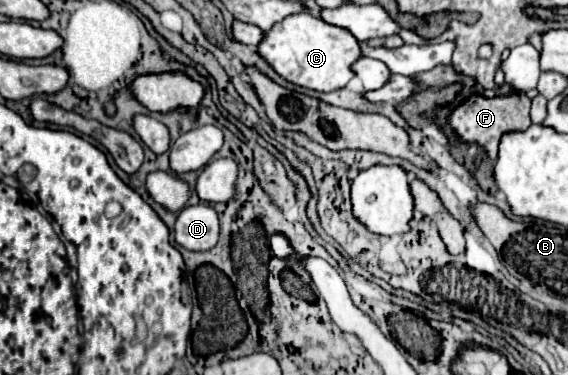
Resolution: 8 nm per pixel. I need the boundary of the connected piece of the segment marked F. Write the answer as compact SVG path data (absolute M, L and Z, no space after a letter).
M512 92L510 96L470 96L450 114L450 124L464 142L478 142L486 148L492 162L498 160L500 138L508 132L524 132L530 126L530 98L524 92Z

